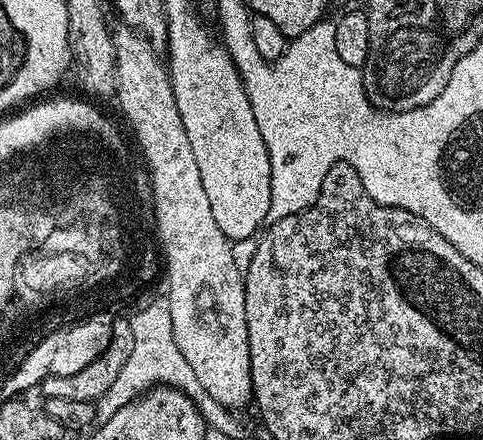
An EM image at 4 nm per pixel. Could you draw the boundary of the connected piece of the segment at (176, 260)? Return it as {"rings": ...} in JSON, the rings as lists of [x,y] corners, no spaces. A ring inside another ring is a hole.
{"rings":[[[121,23],[113,29],[113,46],[115,47],[115,71],[117,72],[117,83],[115,86],[115,101],[121,104],[120,116],[128,121],[130,129],[136,134],[140,134],[141,145],[144,146],[145,153],[148,153],[149,163],[152,165],[153,181],[156,181],[157,212],[160,213],[161,234],[164,238],[159,244],[160,252],[163,254],[163,273],[169,276],[169,290],[167,296],[171,307],[171,327],[175,330],[175,343],[179,351],[183,351],[183,359],[187,359],[187,364],[191,366],[191,371],[199,378],[199,384],[203,391],[215,399],[215,403],[226,407],[233,405],[250,404],[253,401],[253,380],[251,379],[251,351],[249,350],[249,340],[247,339],[247,307],[245,306],[245,279],[242,266],[237,266],[237,257],[233,254],[234,246],[229,238],[219,231],[219,223],[215,223],[215,214],[211,212],[211,203],[207,200],[207,191],[203,191],[203,179],[199,175],[199,166],[195,163],[195,151],[191,151],[191,142],[187,140],[187,131],[183,131],[183,119],[179,119],[179,107],[175,107],[175,95],[169,82],[169,70],[166,62],[159,58],[158,50],[149,46],[149,40],[141,36],[135,29]]]}

